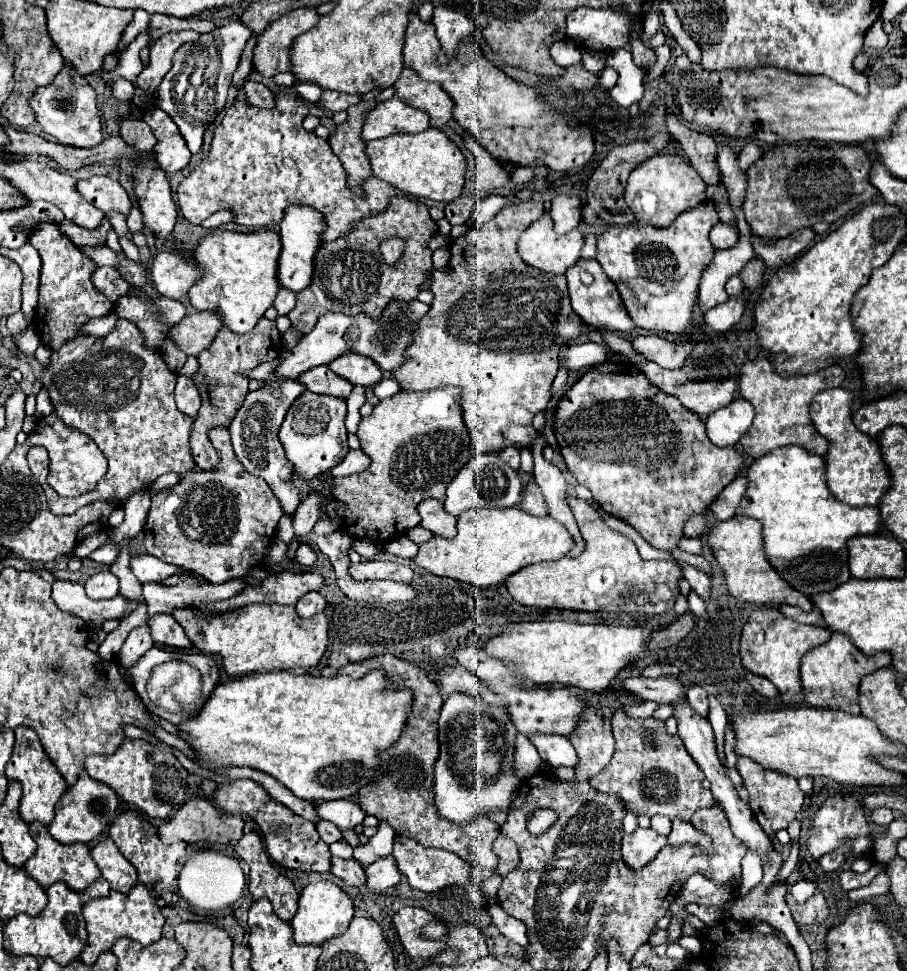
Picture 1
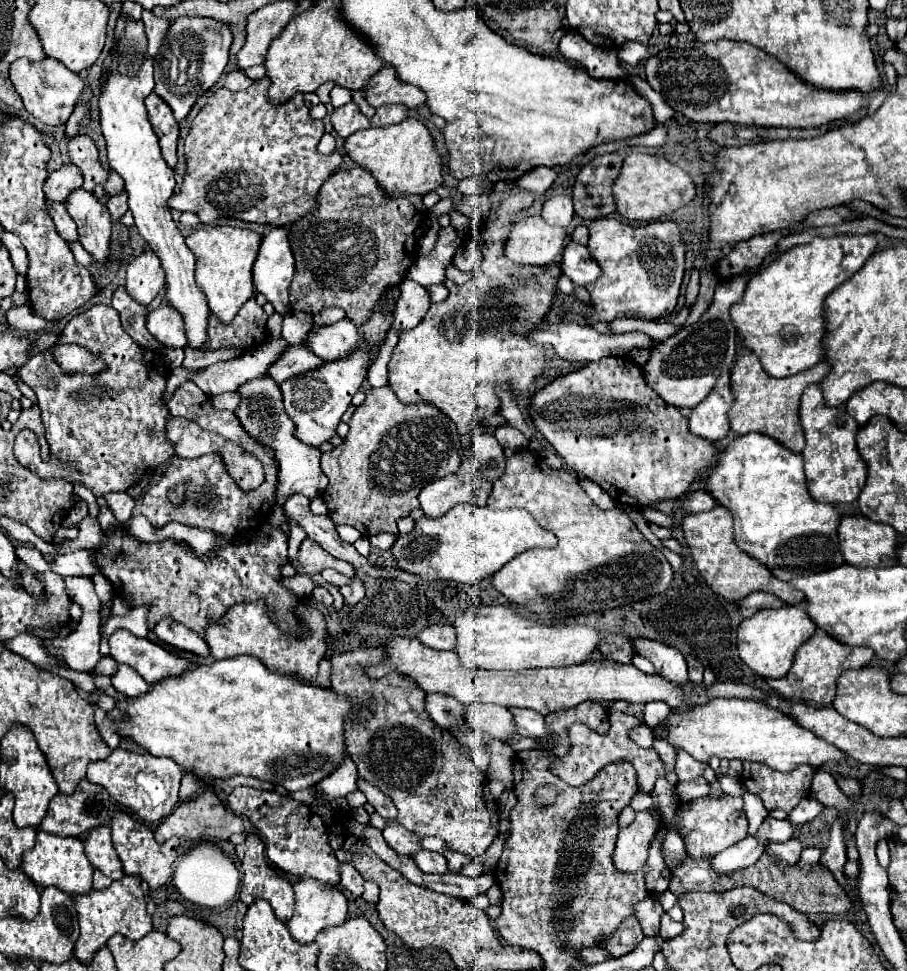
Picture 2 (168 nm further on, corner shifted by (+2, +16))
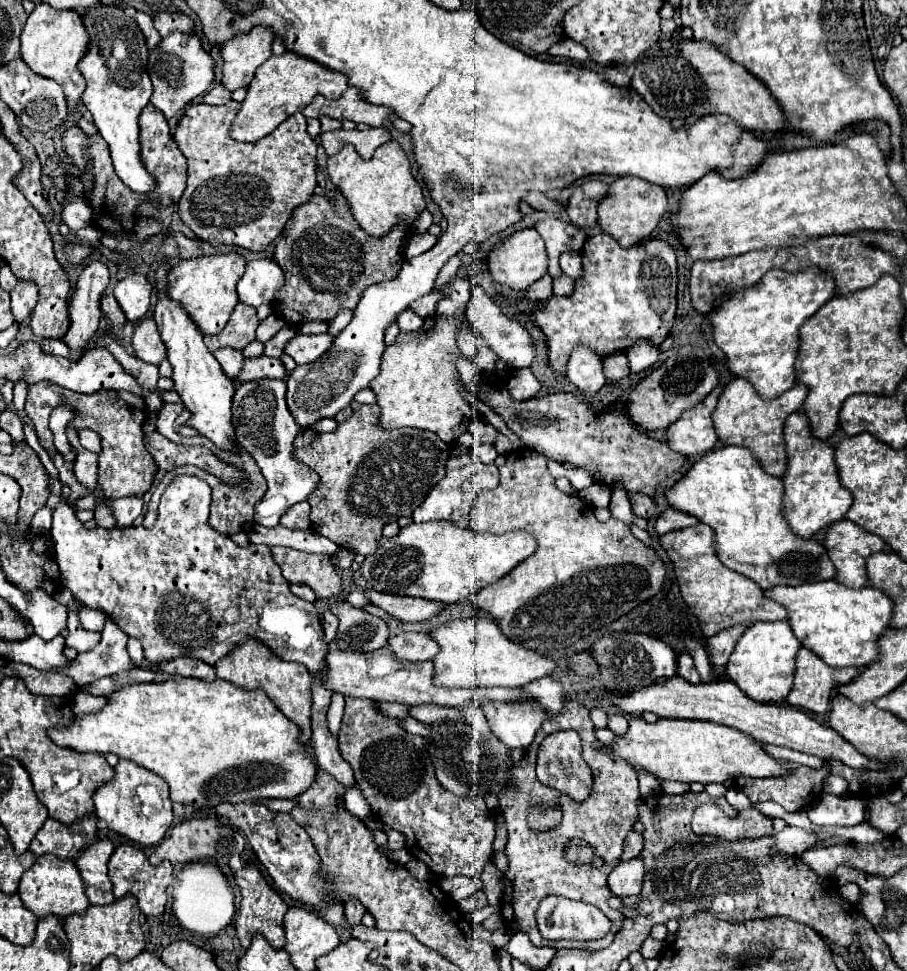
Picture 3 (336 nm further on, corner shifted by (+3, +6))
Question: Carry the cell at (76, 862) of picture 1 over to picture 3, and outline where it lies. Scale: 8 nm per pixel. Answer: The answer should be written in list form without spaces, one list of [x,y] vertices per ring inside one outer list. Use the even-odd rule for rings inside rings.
[[[54,854],[38,856],[36,862],[22,874],[18,896],[22,898],[24,906],[30,908],[38,918],[44,918],[48,914],[56,914],[60,918],[70,914],[84,914],[90,906],[86,898],[86,886],[76,864],[72,860],[62,860]]]

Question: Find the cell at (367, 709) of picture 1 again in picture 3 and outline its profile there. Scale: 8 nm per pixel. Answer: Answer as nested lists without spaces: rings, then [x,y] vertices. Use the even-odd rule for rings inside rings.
[[[170,678],[166,682],[150,682],[150,684],[134,684],[128,688],[118,688],[112,696],[108,696],[108,704],[94,714],[88,714],[84,718],[76,718],[68,728],[56,728],[50,730],[50,738],[58,744],[58,746],[68,746],[74,748],[78,752],[112,752],[118,758],[124,760],[132,760],[134,764],[152,770],[156,774],[160,774],[168,784],[170,784],[170,798],[172,802],[180,802],[180,804],[192,804],[192,806],[218,806],[220,802],[246,802],[246,800],[256,800],[256,798],[296,798],[300,794],[304,794],[304,790],[308,790],[314,780],[316,780],[316,754],[314,748],[310,744],[300,742],[300,726],[296,726],[294,722],[290,722],[280,710],[276,710],[276,704],[268,700],[268,694],[262,688],[256,690],[246,690],[246,688],[238,688],[232,682],[226,682],[222,678],[216,678],[212,682],[208,680],[198,680],[198,678]]]

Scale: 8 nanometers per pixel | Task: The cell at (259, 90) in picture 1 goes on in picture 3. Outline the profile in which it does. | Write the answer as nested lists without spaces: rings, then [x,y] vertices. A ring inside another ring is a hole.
[[[214,86],[212,90],[208,90],[208,94],[204,94],[204,102],[206,104],[228,104],[232,102],[232,92],[226,90],[224,86]]]

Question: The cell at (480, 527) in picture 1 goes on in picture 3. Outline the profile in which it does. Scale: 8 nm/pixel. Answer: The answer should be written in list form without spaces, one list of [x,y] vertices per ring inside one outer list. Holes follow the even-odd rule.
[[[450,520],[422,522],[402,528],[394,538],[382,538],[380,550],[364,560],[362,574],[368,586],[376,590],[438,602],[458,602],[498,582],[514,566],[532,556],[536,548],[536,538],[524,530],[476,534],[470,528],[452,526]]]

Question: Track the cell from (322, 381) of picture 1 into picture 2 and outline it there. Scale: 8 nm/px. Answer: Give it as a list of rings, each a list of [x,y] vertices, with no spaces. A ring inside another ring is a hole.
[[[291,346],[269,366],[267,374],[281,384],[281,382],[289,380],[291,376],[319,368],[321,362],[323,360],[319,360],[319,356],[309,352],[307,346]]]

